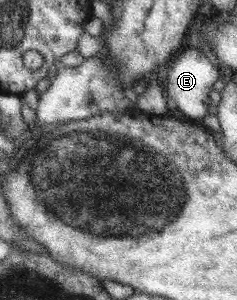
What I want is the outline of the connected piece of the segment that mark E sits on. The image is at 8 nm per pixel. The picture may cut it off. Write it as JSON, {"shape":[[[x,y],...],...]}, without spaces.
{"shape":[[[187,49],[165,71],[165,83],[162,88],[165,95],[174,99],[177,109],[183,115],[193,122],[200,122],[202,117],[207,115],[207,106],[210,103],[208,93],[212,90],[211,85],[215,83],[217,77],[219,77],[217,69],[201,51]]]}

